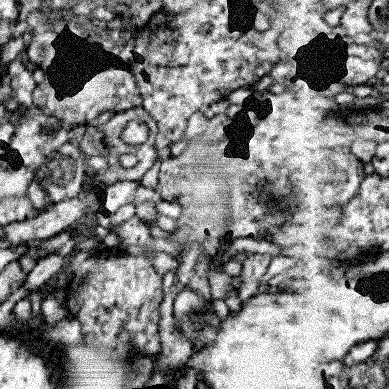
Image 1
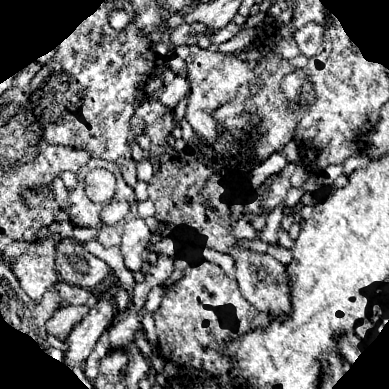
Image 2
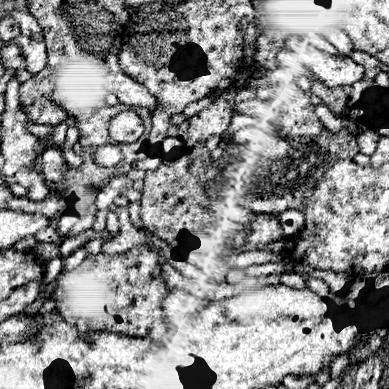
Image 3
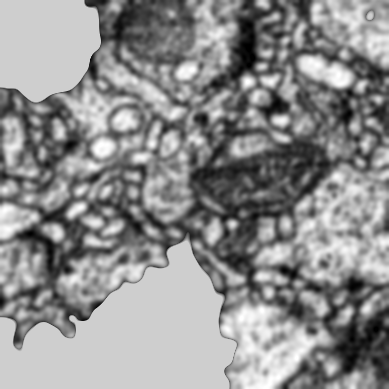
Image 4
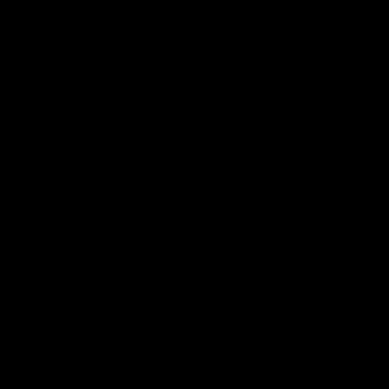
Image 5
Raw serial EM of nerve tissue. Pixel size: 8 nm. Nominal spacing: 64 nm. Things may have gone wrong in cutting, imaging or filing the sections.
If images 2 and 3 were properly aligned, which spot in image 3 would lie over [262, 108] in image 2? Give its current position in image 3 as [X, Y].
[306, 171]

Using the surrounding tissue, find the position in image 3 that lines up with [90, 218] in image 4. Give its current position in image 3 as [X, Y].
[87, 225]

